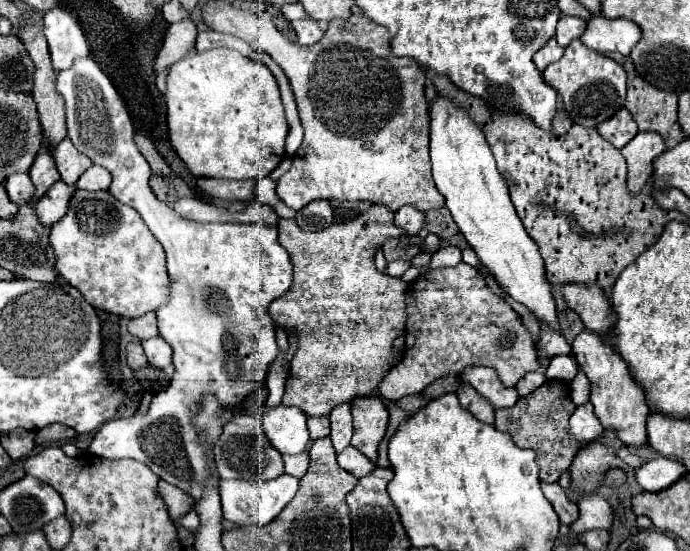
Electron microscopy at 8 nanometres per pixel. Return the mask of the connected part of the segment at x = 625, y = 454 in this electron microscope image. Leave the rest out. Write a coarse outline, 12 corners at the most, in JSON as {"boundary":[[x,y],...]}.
{"boundary":[[626,446],[618,450],[618,456],[634,470],[638,470],[644,460],[630,452]]}

